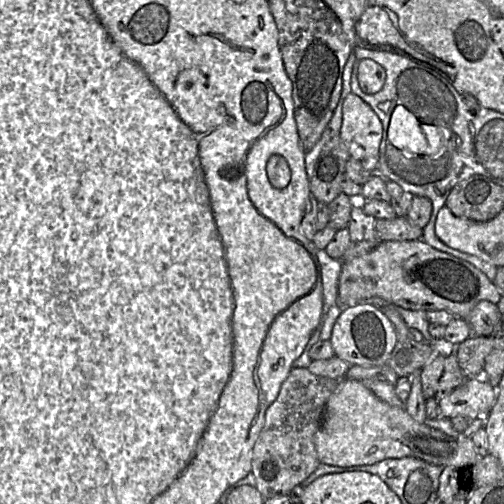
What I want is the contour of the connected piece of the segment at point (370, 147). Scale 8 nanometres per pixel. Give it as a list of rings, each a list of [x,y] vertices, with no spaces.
[[[353,92],[343,101],[339,137],[348,149],[350,159],[361,162],[364,169],[376,172],[382,123],[373,109]]]

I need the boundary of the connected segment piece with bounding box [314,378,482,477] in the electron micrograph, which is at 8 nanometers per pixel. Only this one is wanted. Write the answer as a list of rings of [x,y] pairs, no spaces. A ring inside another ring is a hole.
[[[348,378],[339,380],[335,391],[328,399],[321,425],[314,437],[314,444],[321,463],[339,467],[374,464],[390,458],[415,457],[442,467],[469,466],[463,471],[464,477],[465,471],[473,469],[471,466],[482,458],[475,451],[471,437],[465,436],[463,432],[457,437],[451,437],[424,423],[419,423],[404,408],[393,407],[380,400],[360,380]]]

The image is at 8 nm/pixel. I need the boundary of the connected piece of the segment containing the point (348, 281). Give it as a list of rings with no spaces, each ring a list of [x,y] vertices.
[[[422,239],[411,240],[411,241],[384,241],[381,242],[377,247],[371,250],[369,253],[359,256],[353,259],[350,259],[346,262],[342,263],[341,273],[338,280],[338,297],[339,302],[344,306],[354,306],[357,304],[364,304],[364,300],[367,300],[372,297],[381,297],[394,305],[399,307],[409,309],[409,310],[442,310],[451,313],[454,318],[466,319],[466,317],[470,314],[472,309],[478,304],[480,301],[489,301],[493,304],[497,304],[500,300],[502,293],[498,290],[498,288],[488,279],[488,277],[475,268],[470,263],[454,257],[448,253],[439,251],[429,244],[427,244]]]

